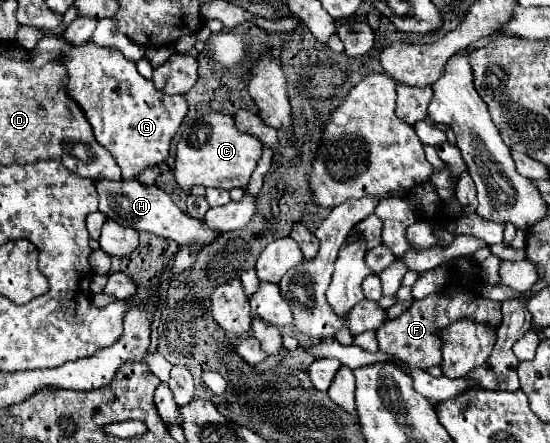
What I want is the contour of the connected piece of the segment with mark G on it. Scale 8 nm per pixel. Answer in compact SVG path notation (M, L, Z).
M45 34L35 46L37 54L53 50L63 54L59 64L67 70L67 94L83 110L97 142L117 160L123 180L131 180L145 168L153 168L167 160L171 140L187 114L185 96L169 96L157 90L153 80L147 80L137 72L133 60L127 60L121 52L109 50L91 40L81 46L73 46L63 36Z

